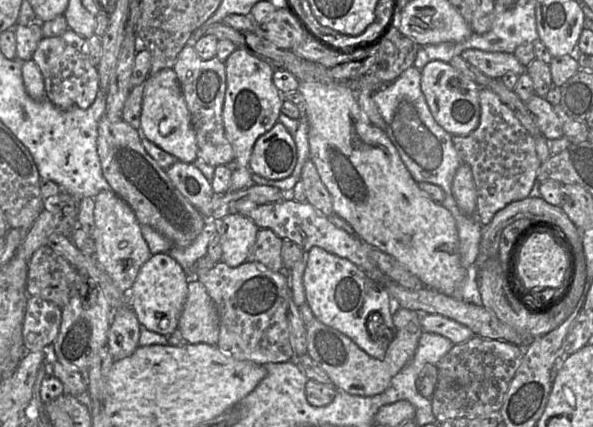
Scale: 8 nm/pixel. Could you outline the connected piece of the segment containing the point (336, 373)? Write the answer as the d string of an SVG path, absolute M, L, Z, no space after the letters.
M392 308L395 336L383 359L376 359L358 347L349 337L316 318L306 327L307 353L330 378L338 390L359 396L373 396L384 392L392 378L412 359L423 333L421 314L414 310Z

